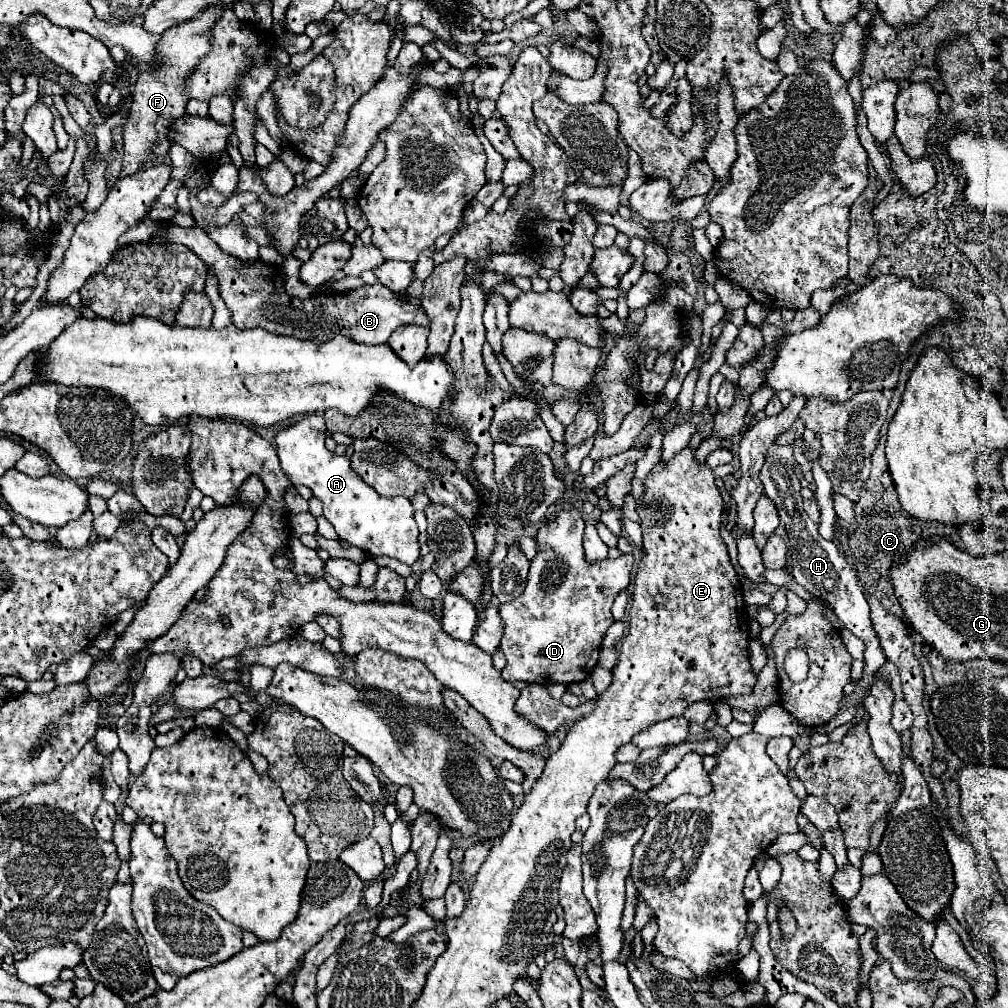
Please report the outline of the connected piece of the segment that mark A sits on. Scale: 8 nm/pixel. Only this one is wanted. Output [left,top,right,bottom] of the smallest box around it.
[276,413,420,565]

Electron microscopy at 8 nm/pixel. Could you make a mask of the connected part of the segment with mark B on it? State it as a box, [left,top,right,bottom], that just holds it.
[154,225,430,345]

